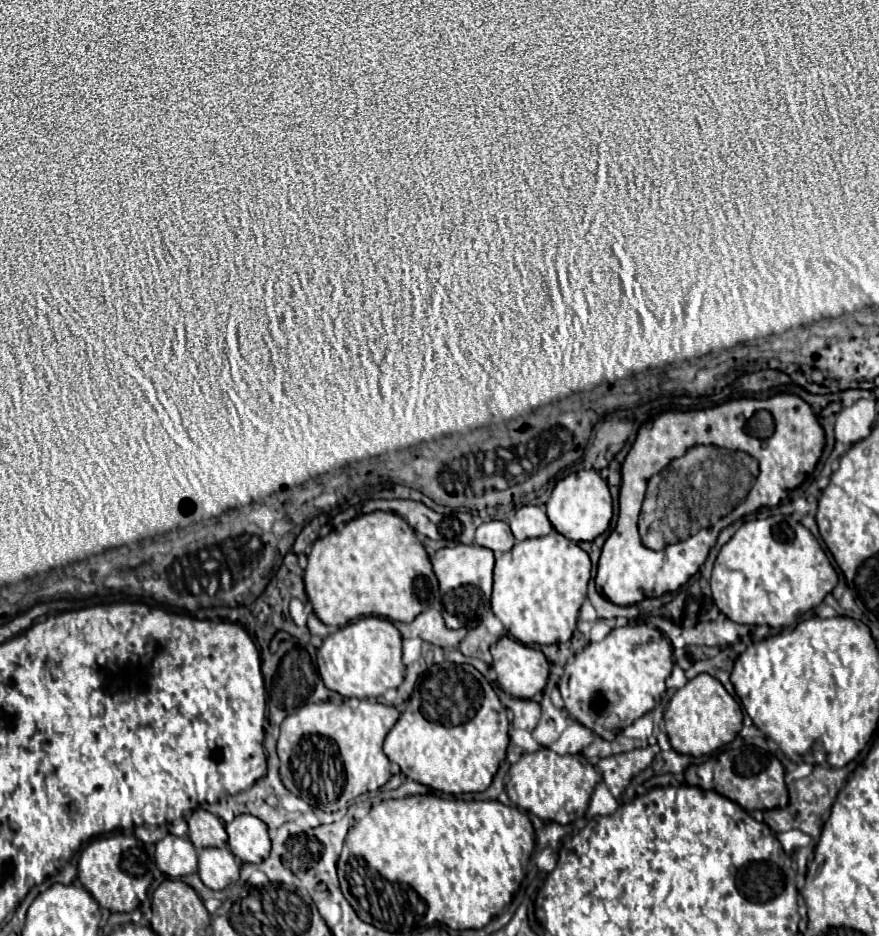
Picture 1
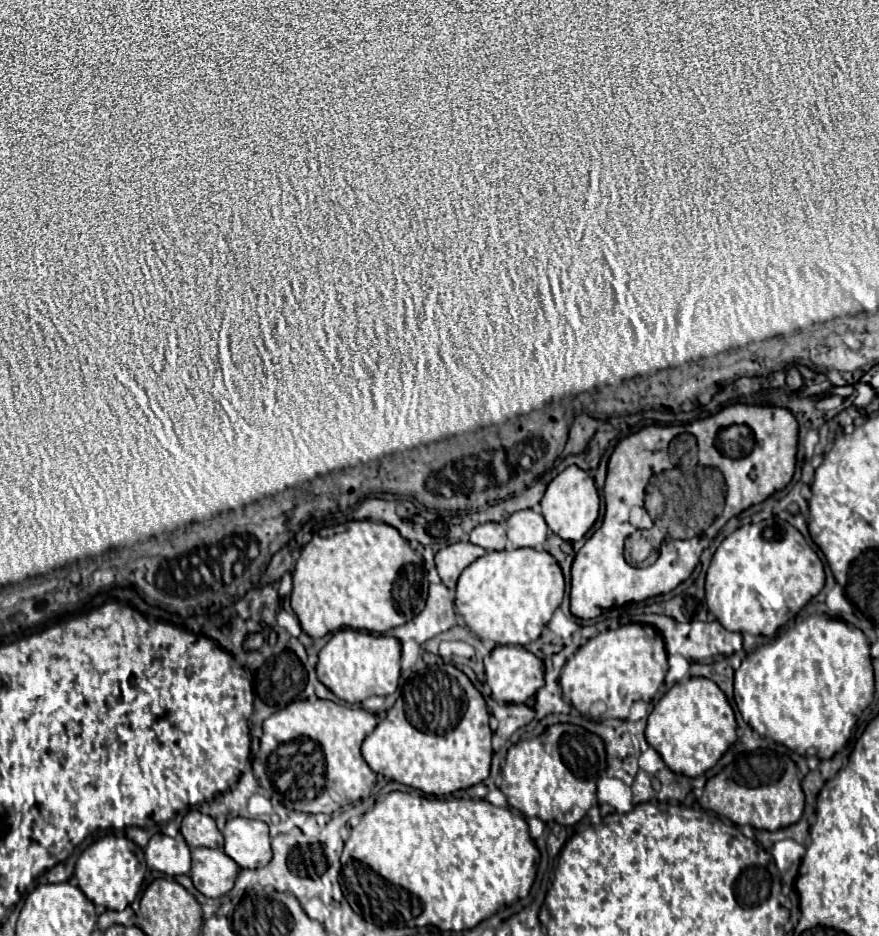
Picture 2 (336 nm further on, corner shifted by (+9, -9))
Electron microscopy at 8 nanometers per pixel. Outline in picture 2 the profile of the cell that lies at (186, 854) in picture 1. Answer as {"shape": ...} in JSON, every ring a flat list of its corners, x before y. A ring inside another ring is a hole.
{"shape":[[155,834,145,848,145,861,151,870,169,876,189,874,191,870,189,846,183,840,183,836,171,838,165,834]]}

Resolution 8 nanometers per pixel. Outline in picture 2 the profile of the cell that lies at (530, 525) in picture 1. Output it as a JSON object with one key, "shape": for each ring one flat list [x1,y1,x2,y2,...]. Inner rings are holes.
{"shape":[[519,510,507,520,507,538,511,548,541,548,547,538,547,524,533,510]]}

